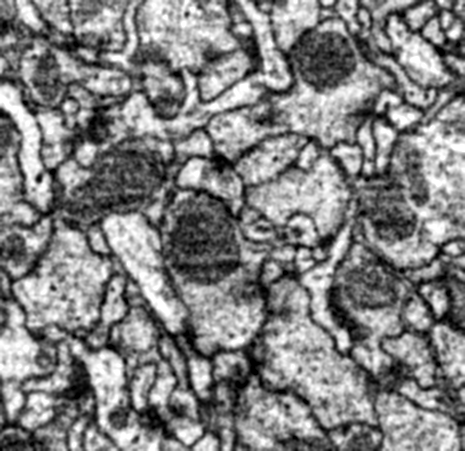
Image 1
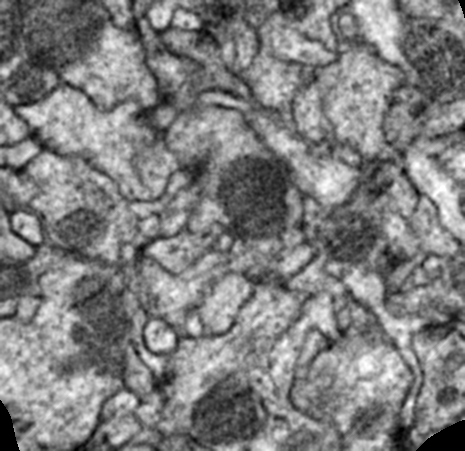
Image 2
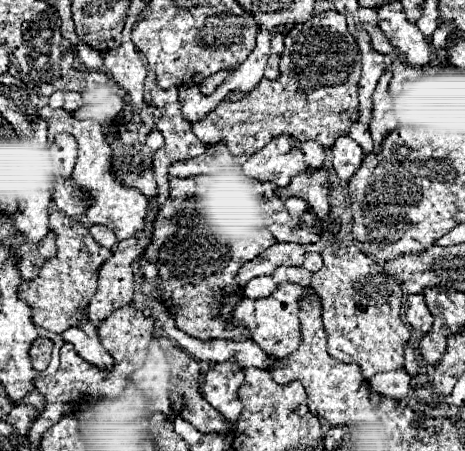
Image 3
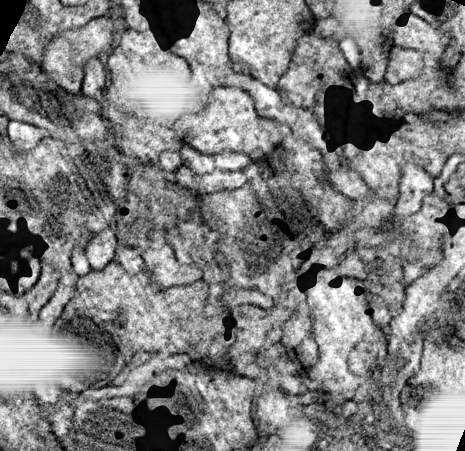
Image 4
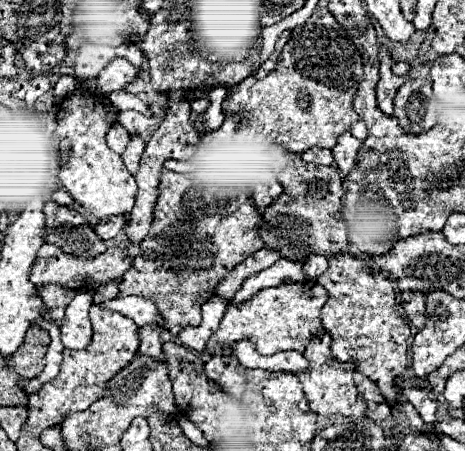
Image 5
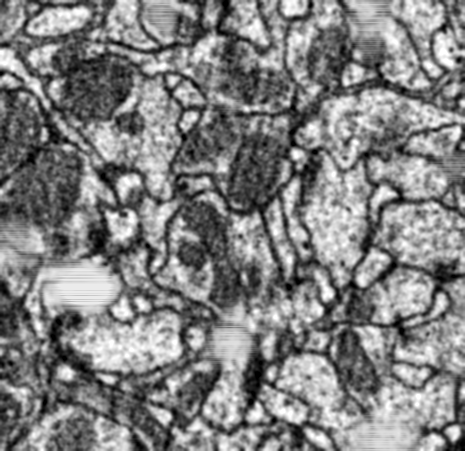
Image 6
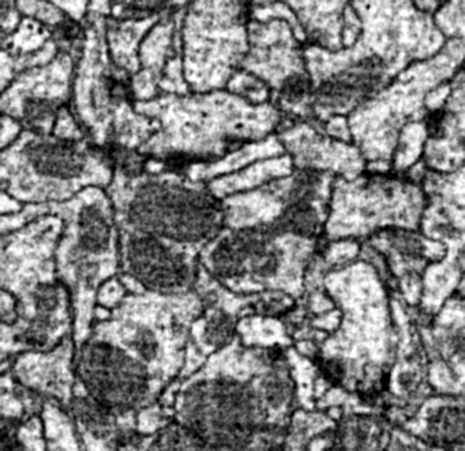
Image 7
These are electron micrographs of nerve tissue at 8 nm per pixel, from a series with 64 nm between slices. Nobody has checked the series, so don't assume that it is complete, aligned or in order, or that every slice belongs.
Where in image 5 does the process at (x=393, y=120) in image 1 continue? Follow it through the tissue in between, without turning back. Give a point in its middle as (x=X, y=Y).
(x=416, y=109)

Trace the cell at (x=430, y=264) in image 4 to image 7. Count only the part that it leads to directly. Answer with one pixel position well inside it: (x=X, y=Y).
(x=374, y=200)

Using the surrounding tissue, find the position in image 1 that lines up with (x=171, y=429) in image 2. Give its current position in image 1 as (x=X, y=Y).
(x=376, y=69)

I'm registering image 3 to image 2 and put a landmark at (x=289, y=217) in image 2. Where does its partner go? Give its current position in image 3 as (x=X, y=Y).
(x=178, y=209)

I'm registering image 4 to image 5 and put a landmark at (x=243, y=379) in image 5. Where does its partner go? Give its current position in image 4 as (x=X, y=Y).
(x=280, y=79)

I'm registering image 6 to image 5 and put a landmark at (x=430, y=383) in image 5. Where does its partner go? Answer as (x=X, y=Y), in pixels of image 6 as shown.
(x=438, y=78)

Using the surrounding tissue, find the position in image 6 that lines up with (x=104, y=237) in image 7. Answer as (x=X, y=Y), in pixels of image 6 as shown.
(x=240, y=96)

